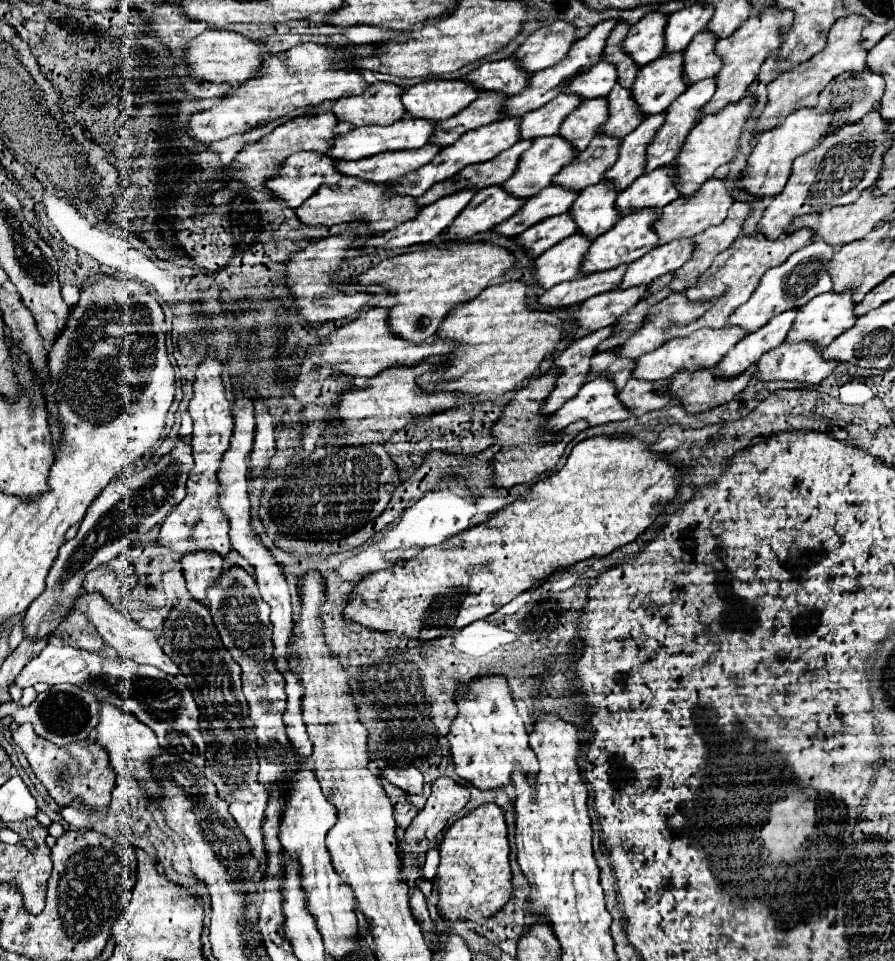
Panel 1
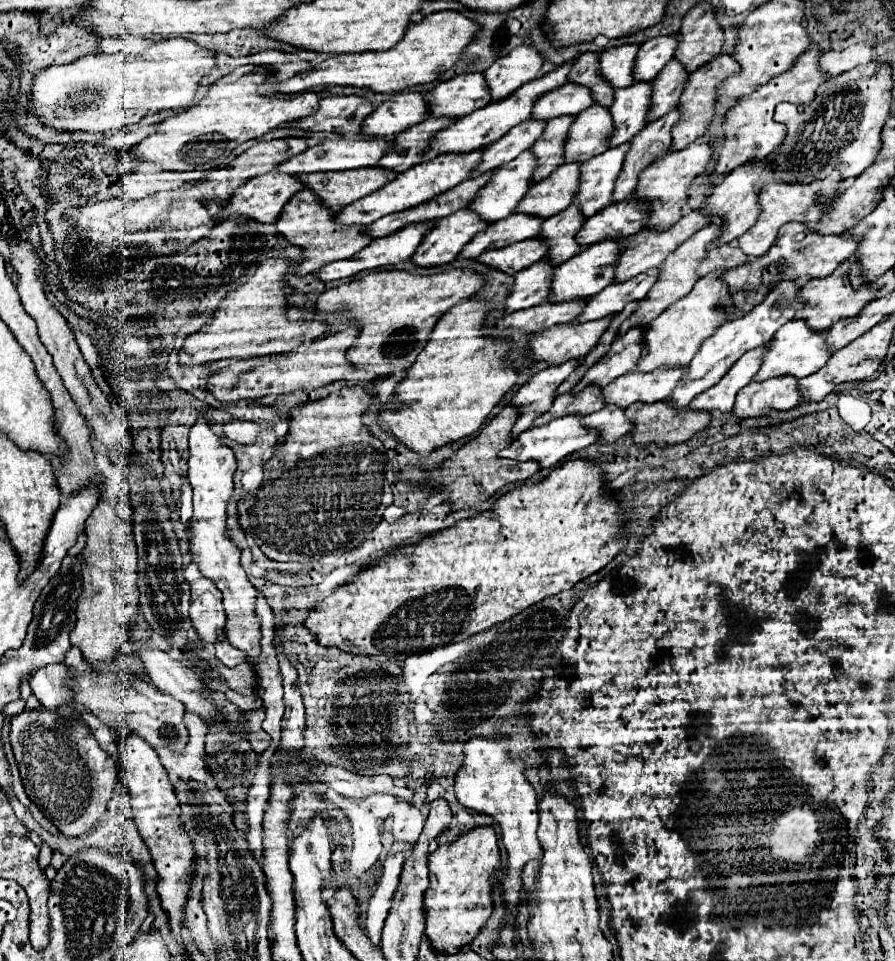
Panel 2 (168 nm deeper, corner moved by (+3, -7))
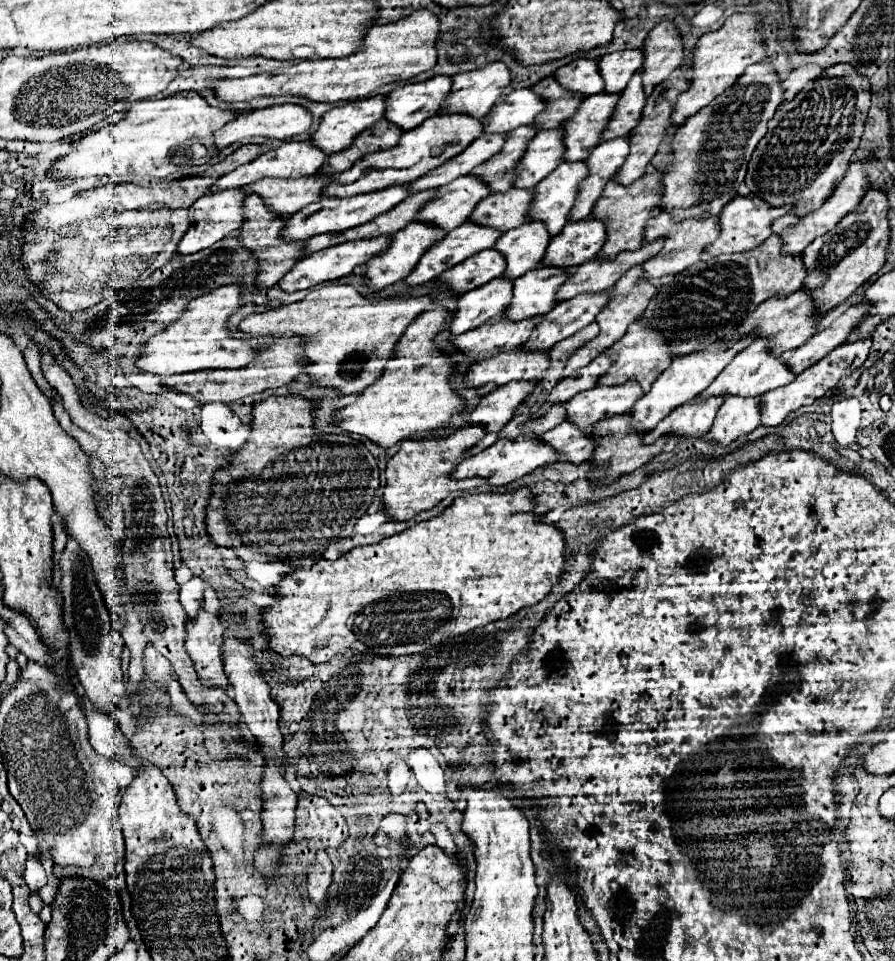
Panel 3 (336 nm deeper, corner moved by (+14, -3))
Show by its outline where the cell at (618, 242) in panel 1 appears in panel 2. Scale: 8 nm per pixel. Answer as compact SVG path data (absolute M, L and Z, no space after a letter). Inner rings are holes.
M606 239L606 241L600 241L596 245L582 249L582 253L558 265L552 275L552 287L550 287L552 293L548 295L548 301L562 303L568 299L586 299L586 297L600 293L614 279L614 265L618 261L618 251L620 251L620 243L614 239Z

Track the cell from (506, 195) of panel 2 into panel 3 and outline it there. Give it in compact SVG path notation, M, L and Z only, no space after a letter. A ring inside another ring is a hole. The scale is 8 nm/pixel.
M463 175L453 183L441 187L437 191L437 199L431 199L417 215L415 221L435 223L445 231L453 231L461 223L465 223L473 209L489 197L493 191L491 187L477 175Z

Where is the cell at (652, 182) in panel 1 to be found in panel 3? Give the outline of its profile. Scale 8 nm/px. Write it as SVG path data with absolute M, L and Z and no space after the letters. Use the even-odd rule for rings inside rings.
M585 217L581 221L567 223L561 235L555 235L551 239L543 265L573 267L589 259L595 259L601 247L605 245L605 239L607 239L607 223L601 219Z

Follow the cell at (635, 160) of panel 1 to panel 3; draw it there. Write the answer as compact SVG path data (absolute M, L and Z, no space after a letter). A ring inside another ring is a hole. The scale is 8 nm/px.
M587 161L561 163L553 175L537 185L537 203L533 203L533 219L545 219L549 233L557 235L569 221L579 185L589 177Z

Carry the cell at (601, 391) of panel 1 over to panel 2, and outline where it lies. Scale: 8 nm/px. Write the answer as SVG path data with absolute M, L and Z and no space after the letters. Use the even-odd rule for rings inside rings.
M568 415L568 417L558 417L558 419L552 419L548 425L542 425L542 427L532 427L528 431L524 431L518 439L514 439L510 443L510 447L502 449L500 451L500 457L508 457L508 459L516 459L516 461L536 461L540 469L546 469L546 467L552 467L556 463L560 463L564 457L580 451L580 449L586 449L588 445L596 443L598 435L586 427L580 425L580 415Z

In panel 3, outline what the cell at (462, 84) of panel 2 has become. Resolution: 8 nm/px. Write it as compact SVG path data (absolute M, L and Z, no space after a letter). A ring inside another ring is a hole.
M437 75L423 83L413 83L413 85L405 85L405 87L391 91L389 93L389 111L385 113L385 119L389 119L391 123L397 123L403 131L409 131L409 129L421 125L423 119L433 117L443 111L443 103L451 95L451 85L453 85L451 77Z

